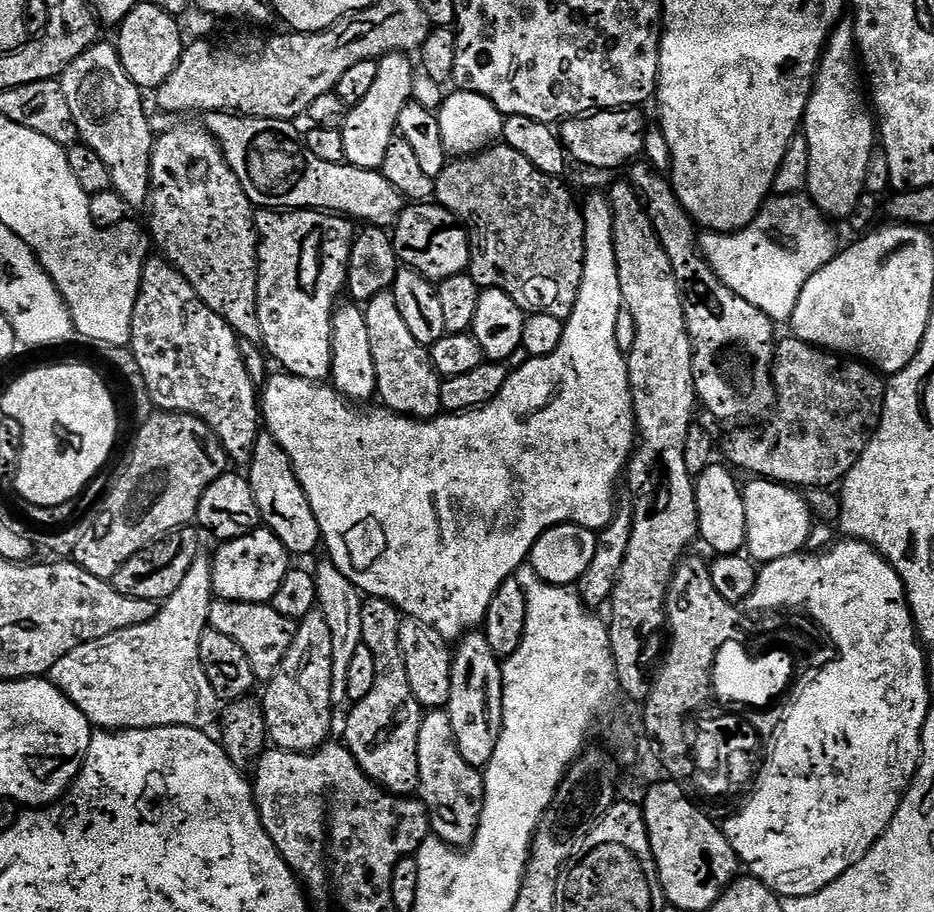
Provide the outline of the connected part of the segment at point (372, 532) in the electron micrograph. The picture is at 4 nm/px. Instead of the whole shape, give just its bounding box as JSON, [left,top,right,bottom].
[262,191,638,642]

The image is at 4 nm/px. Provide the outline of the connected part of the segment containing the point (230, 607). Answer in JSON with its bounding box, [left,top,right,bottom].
[208,599,297,681]

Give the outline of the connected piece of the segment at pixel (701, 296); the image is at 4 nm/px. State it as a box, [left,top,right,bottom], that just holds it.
[627,158,777,426]

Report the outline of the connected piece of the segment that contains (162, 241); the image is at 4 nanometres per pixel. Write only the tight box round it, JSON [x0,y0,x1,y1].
[146,124,260,341]

